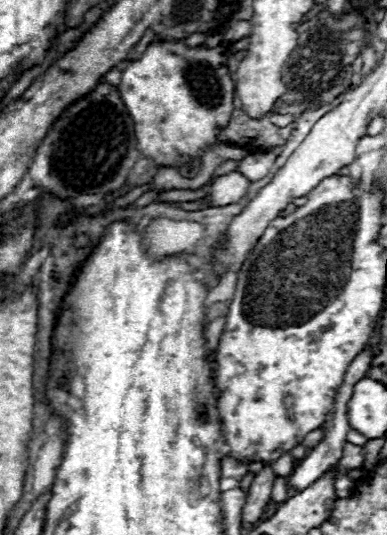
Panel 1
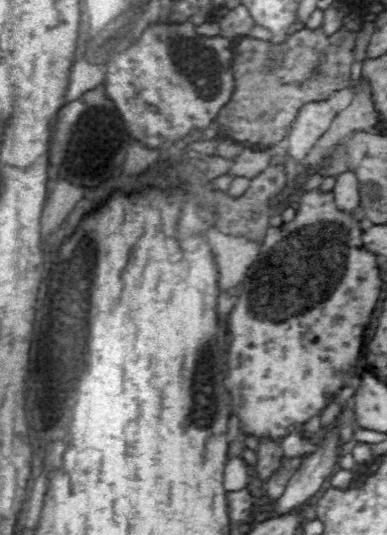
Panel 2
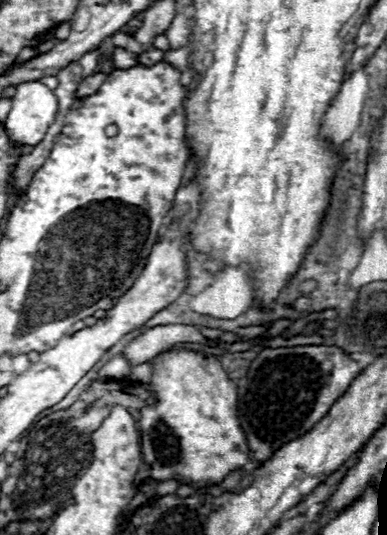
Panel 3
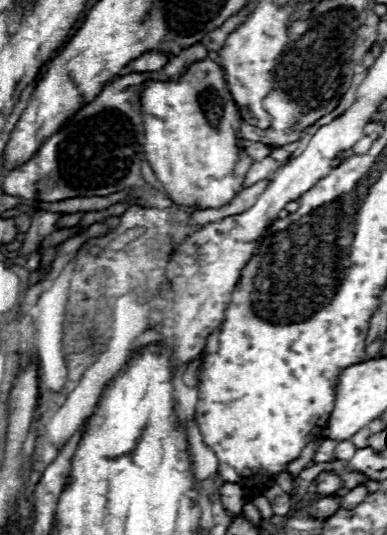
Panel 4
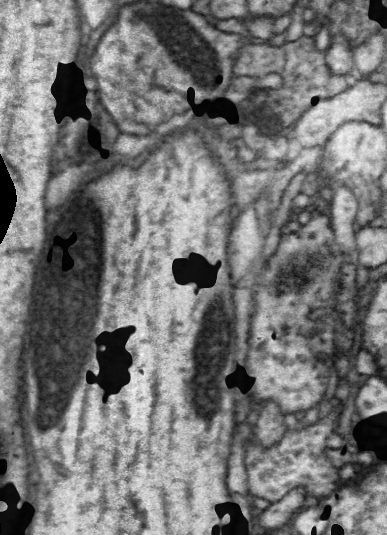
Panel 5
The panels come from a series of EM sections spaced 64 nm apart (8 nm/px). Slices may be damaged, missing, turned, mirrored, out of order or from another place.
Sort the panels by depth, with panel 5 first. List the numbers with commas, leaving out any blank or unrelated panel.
5, 2, 1, 3, 4

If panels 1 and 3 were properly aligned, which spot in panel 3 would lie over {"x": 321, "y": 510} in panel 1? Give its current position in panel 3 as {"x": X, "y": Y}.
{"x": 87, "y": 15}

